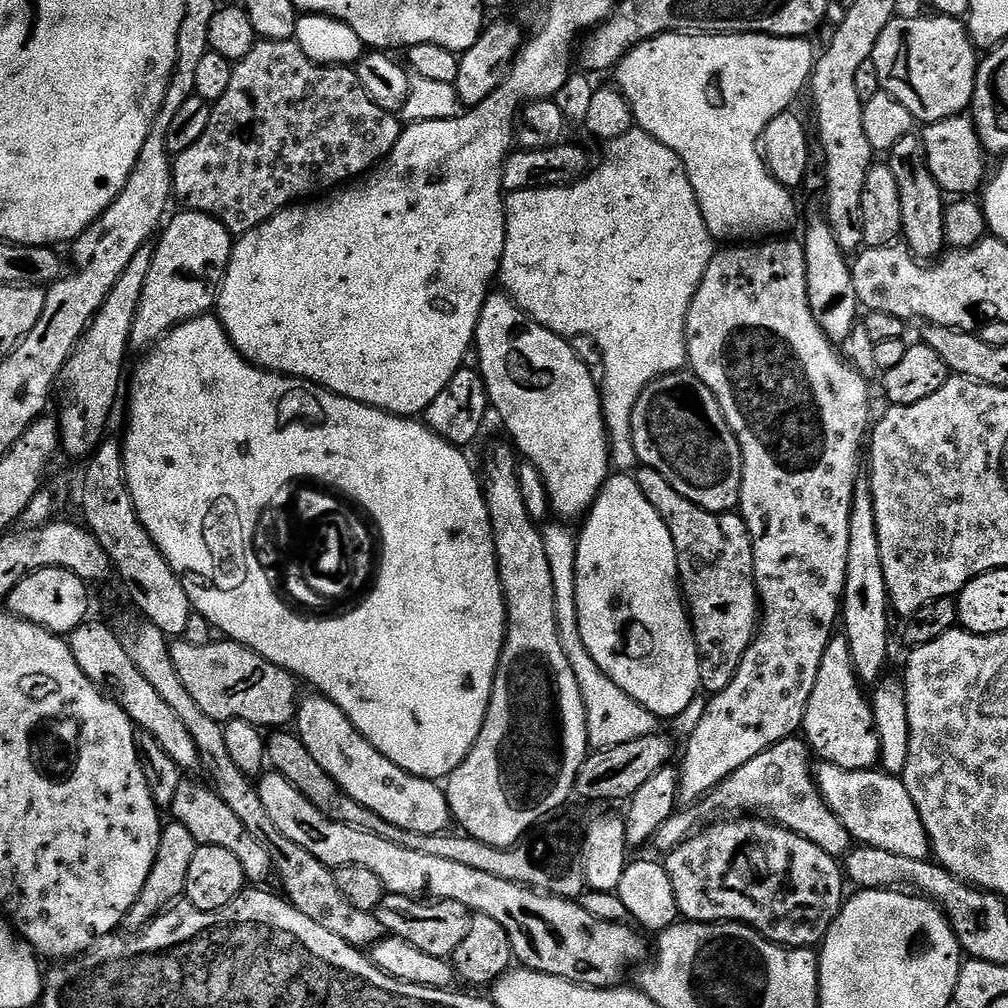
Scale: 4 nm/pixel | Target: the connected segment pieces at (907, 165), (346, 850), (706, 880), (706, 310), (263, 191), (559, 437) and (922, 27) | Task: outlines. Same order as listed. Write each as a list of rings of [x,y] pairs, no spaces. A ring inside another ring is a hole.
[[[916,134],[902,138],[902,142],[898,142],[898,146],[894,146],[892,151],[887,153],[886,163],[894,178],[898,178],[898,194],[902,198],[904,227],[902,236],[905,241],[908,239],[907,247],[920,258],[939,257],[946,248],[944,236],[946,193],[938,186],[934,174],[930,174],[923,139]]]
[[[278,770],[265,771],[259,777],[258,787],[262,806],[266,806],[266,814],[270,814],[274,826],[278,826],[278,830],[282,830],[282,834],[286,834],[290,842],[298,842],[302,850],[314,854],[318,862],[333,870],[346,866],[366,866],[366,870],[374,870],[374,874],[382,878],[385,893],[393,896],[431,898],[436,902],[441,900],[462,902],[462,906],[466,906],[469,912],[489,916],[494,918],[494,922],[502,922],[502,930],[506,930],[510,938],[513,957],[523,967],[530,968],[533,972],[545,972],[563,980],[572,980],[575,984],[584,984],[587,988],[614,988],[625,983],[624,975],[632,967],[635,969],[649,959],[650,944],[643,940],[645,937],[635,927],[627,928],[624,924],[603,920],[602,917],[587,912],[576,900],[549,896],[535,888],[525,888],[522,884],[494,878],[494,874],[486,874],[482,870],[470,870],[470,866],[462,866],[459,862],[450,862],[446,858],[433,858],[430,854],[398,846],[398,842],[386,842],[386,838],[378,838],[378,834],[373,832],[346,826],[342,822],[334,822],[326,818],[322,810],[318,810],[318,806],[314,806],[314,802],[305,798]]]
[[[728,818],[723,822],[709,823],[682,846],[667,853],[666,867],[674,886],[680,916],[685,921],[746,924],[767,940],[786,948],[819,945],[838,918],[846,899],[846,877],[837,857],[826,854],[797,832],[764,818]]]
[[[772,238],[767,242],[752,242],[747,246],[724,246],[713,256],[706,270],[700,289],[692,299],[688,311],[686,335],[688,338],[688,364],[706,386],[718,398],[722,406],[722,414],[730,426],[730,430],[738,438],[740,449],[744,455],[744,481],[740,491],[739,515],[743,516],[750,530],[750,538],[754,546],[754,570],[756,571],[756,595],[762,605],[762,619],[758,624],[758,635],[749,646],[730,686],[726,690],[715,693],[708,704],[708,709],[700,716],[692,737],[688,740],[688,749],[684,752],[684,761],[678,764],[680,774],[680,800],[691,806],[704,799],[712,789],[719,786],[738,766],[746,766],[750,758],[758,758],[770,746],[795,737],[804,727],[804,715],[810,702],[810,694],[814,694],[814,684],[818,682],[818,670],[822,666],[822,654],[826,654],[826,646],[832,640],[842,616],[844,602],[844,587],[846,586],[846,558],[850,550],[850,514],[852,499],[860,476],[860,451],[865,451],[866,437],[870,432],[872,404],[868,401],[868,384],[863,375],[847,359],[839,356],[837,345],[829,340],[828,335],[818,326],[810,308],[808,297],[808,278],[806,272],[806,254],[803,243],[799,239]]]
[[[257,39],[254,50],[246,54],[246,58],[235,61],[230,78],[230,86],[226,94],[222,94],[220,100],[212,104],[210,114],[210,126],[206,126],[206,134],[190,146],[190,150],[182,150],[175,153],[172,161],[172,191],[177,201],[181,200],[183,207],[189,212],[204,212],[207,216],[214,217],[228,227],[233,237],[239,238],[246,235],[250,230],[262,226],[274,214],[278,214],[283,208],[293,207],[297,202],[308,202],[321,194],[331,193],[357,178],[363,177],[369,170],[377,167],[385,158],[392,153],[394,146],[400,140],[402,120],[399,115],[382,110],[366,94],[366,86],[358,78],[355,67],[337,66],[335,64],[315,64],[296,45],[295,39],[291,40],[265,40]]]
[[[489,295],[476,327],[474,348],[477,353],[480,351],[478,371],[486,382],[495,415],[497,412],[504,419],[512,435],[515,451],[542,474],[551,511],[572,522],[575,516],[583,517],[596,503],[610,475],[609,426],[605,423],[602,388],[565,337],[533,322],[511,296],[499,295]]]
[[[897,15],[896,19],[888,23],[886,30],[882,30],[871,58],[878,70],[881,89],[890,93],[898,102],[902,102],[915,121],[924,120],[925,125],[936,124],[939,120],[959,116],[971,109],[978,67],[978,49],[968,34],[967,23],[955,16],[928,15],[932,16]]]

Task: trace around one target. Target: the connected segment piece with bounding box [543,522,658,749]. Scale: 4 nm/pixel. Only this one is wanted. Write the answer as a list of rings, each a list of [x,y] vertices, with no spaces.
[[[556,522],[560,524],[549,523],[543,529],[544,533],[544,549],[546,550],[546,558],[550,558],[550,574],[554,577],[554,598],[556,602],[556,621],[558,622],[558,632],[560,641],[566,650],[566,654],[570,658],[570,666],[574,670],[574,674],[578,678],[580,693],[584,699],[584,705],[588,711],[588,742],[589,745],[595,746],[597,749],[611,748],[613,744],[625,744],[631,740],[637,740],[643,736],[651,736],[657,731],[656,724],[658,718],[650,710],[638,703],[634,698],[630,698],[630,694],[626,694],[619,688],[613,680],[611,680],[605,672],[600,669],[598,662],[594,662],[594,658],[586,650],[586,646],[582,642],[582,634],[578,626],[578,610],[576,609],[576,559],[578,558],[578,550],[576,542],[578,539],[575,531],[571,532],[569,525],[564,522]]]

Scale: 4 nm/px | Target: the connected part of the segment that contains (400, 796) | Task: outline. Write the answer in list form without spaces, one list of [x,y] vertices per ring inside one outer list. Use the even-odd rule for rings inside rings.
[[[319,694],[311,695],[305,700],[303,697],[299,701],[294,717],[294,729],[296,728],[297,734],[300,735],[297,736],[299,743],[303,744],[306,750],[310,750],[310,754],[314,754],[314,762],[318,762],[318,766],[322,766],[322,770],[326,770],[326,774],[330,774],[330,778],[334,778],[334,782],[338,782],[338,786],[343,792],[350,794],[350,798],[354,798],[354,802],[362,802],[362,806],[366,806],[366,810],[374,810],[374,814],[378,814],[378,818],[386,818],[386,822],[390,822],[390,826],[398,826],[402,830],[410,830],[414,834],[438,834],[449,831],[450,825],[453,823],[452,811],[448,805],[445,789],[437,781],[423,780],[421,776],[410,774],[394,762],[390,762],[390,758],[383,756],[352,725],[350,718],[346,718],[346,714],[333,700],[327,700],[325,696]]]

